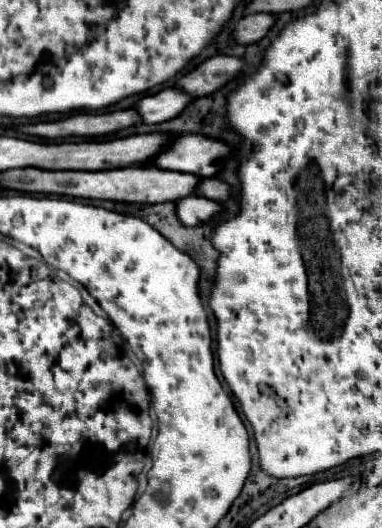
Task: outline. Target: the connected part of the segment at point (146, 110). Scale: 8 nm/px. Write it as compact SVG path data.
M162 89L156 95L148 95L144 97L138 105L136 111L142 115L144 123L152 125L152 123L162 123L162 121L170 121L176 115L180 115L190 103L194 101L194 97L190 97L186 91L180 89Z

